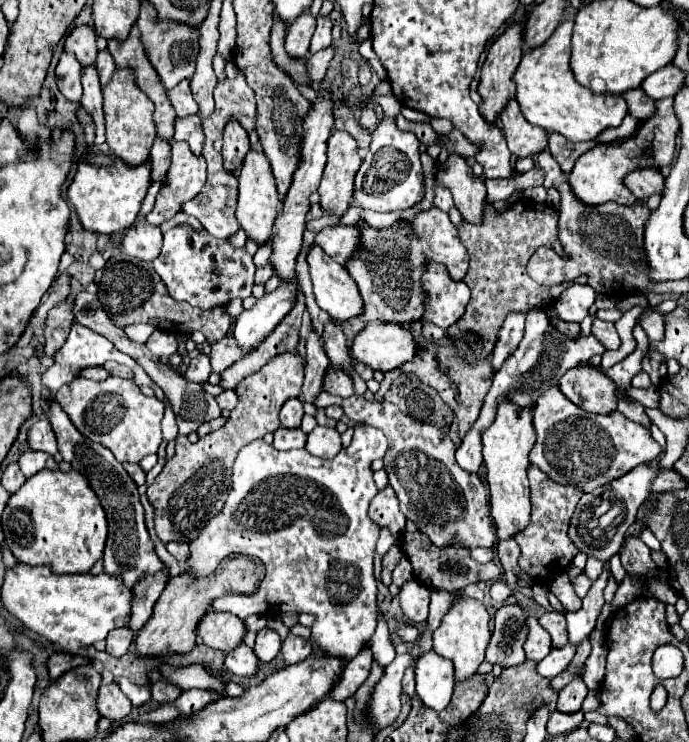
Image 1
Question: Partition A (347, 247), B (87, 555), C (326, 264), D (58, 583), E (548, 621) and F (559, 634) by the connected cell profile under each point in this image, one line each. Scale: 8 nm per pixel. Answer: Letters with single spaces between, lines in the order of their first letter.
A
B
C
D
E F

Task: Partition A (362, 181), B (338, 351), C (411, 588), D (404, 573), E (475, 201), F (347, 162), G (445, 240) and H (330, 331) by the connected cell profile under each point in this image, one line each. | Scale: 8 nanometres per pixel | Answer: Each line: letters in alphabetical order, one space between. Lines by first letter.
A
B H
C
D
E
F
G

